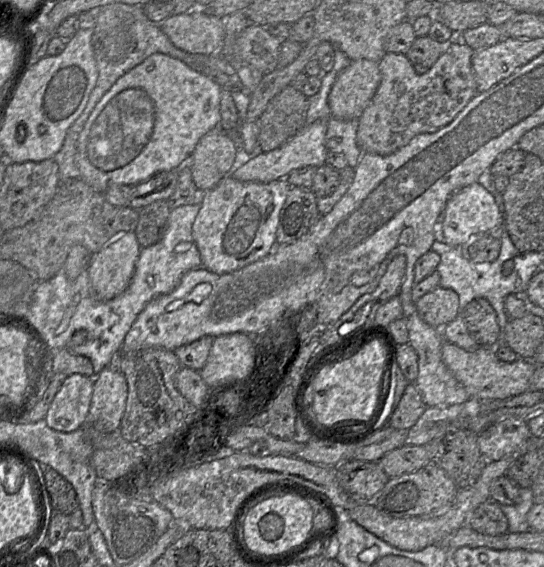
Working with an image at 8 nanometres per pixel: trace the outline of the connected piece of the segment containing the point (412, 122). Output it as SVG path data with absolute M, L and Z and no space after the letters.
M453 39L447 50L424 74L418 74L406 54L386 53L378 62L381 81L359 118L357 143L365 153L388 155L421 133L432 133L449 124L478 93L472 70L474 50Z

